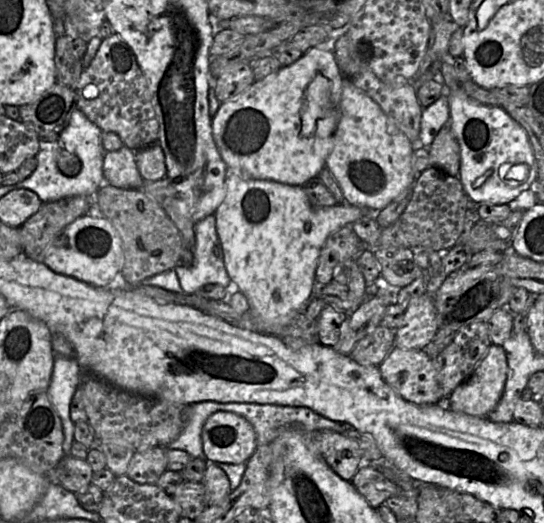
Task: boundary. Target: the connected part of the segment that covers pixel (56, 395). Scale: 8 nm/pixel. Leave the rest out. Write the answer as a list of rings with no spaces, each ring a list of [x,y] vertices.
[[[54,357],[50,384],[46,394],[57,411],[63,429],[63,456],[70,455],[70,448],[74,442],[74,423],[70,418],[71,399],[82,382],[82,370],[76,359]]]

